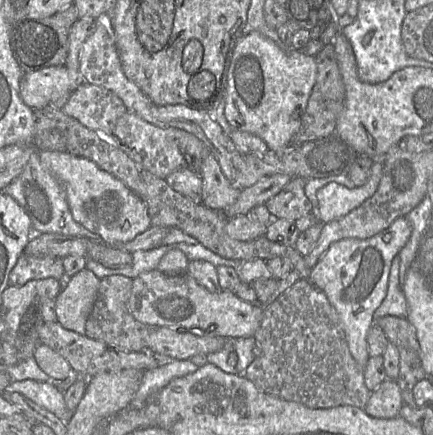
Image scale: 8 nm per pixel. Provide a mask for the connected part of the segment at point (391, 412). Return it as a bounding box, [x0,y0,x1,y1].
[363,379,403,418]

